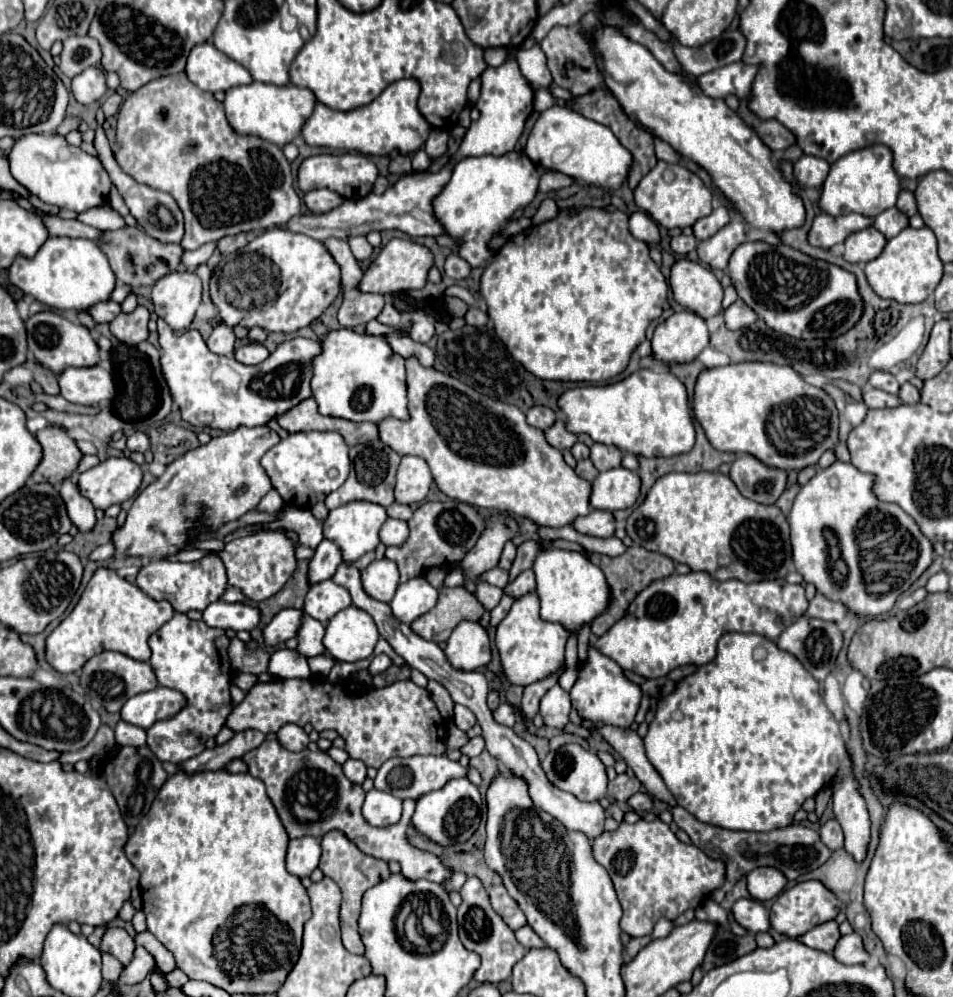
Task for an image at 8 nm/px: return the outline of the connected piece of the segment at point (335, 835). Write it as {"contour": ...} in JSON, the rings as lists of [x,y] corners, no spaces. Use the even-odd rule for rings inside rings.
{"contour":[[[328,831],[322,837],[322,859],[320,865],[322,873],[336,881],[342,889],[342,909],[340,909],[340,925],[342,925],[342,943],[354,955],[364,955],[364,943],[358,933],[358,915],[360,915],[360,901],[366,889],[378,885],[382,879],[390,877],[388,863],[370,855],[364,855],[342,831]]]}

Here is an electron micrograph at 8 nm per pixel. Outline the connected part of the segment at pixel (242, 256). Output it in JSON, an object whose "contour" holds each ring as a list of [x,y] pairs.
{"contour":[[[274,227],[264,231],[260,237],[252,239],[246,247],[242,247],[218,273],[218,283],[210,285],[212,301],[218,307],[218,317],[226,325],[244,325],[248,329],[262,327],[264,331],[280,331],[294,333],[314,319],[318,319],[338,297],[340,293],[340,267],[324,247],[322,241],[316,241],[308,235],[290,233],[282,227]]]}

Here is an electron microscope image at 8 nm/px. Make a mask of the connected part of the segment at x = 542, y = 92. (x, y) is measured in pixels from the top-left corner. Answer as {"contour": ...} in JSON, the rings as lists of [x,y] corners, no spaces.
{"contour":[[[538,89],[536,93],[534,93],[534,107],[536,107],[536,111],[546,111],[548,107],[552,107],[554,105],[554,97],[546,91],[546,89]]]}

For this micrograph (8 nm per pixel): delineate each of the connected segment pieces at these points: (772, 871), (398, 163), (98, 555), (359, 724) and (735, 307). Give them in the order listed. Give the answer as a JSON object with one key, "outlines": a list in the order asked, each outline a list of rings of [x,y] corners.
{"outlines":[[[[756,867],[748,875],[748,891],[754,899],[766,901],[786,887],[786,877],[776,867]]],[[[398,155],[390,161],[390,173],[396,173],[396,175],[406,175],[412,171],[412,165],[410,165],[410,157],[408,155]]],[[[110,541],[110,543],[100,545],[98,549],[94,549],[92,555],[90,555],[90,559],[92,559],[92,561],[98,561],[98,559],[110,559],[110,557],[114,557],[114,553],[116,553],[116,547],[114,547],[114,543]]],[[[276,679],[272,683],[258,683],[254,685],[242,703],[234,705],[230,711],[224,727],[232,729],[234,733],[246,731],[246,729],[258,729],[262,733],[276,733],[282,725],[294,723],[304,727],[306,723],[312,723],[316,731],[322,729],[334,729],[338,735],[346,741],[344,751],[352,759],[360,759],[366,763],[366,767],[380,769],[386,759],[392,757],[412,757],[412,755],[446,755],[446,743],[444,743],[444,723],[442,717],[430,697],[430,693],[422,687],[418,687],[412,681],[398,681],[382,689],[370,689],[362,687],[350,679],[338,681],[338,683],[320,683],[314,679]]],[[[738,299],[724,311],[724,321],[726,321],[728,329],[736,331],[736,329],[748,327],[750,323],[754,323],[756,321],[756,313],[742,299]]]]}

